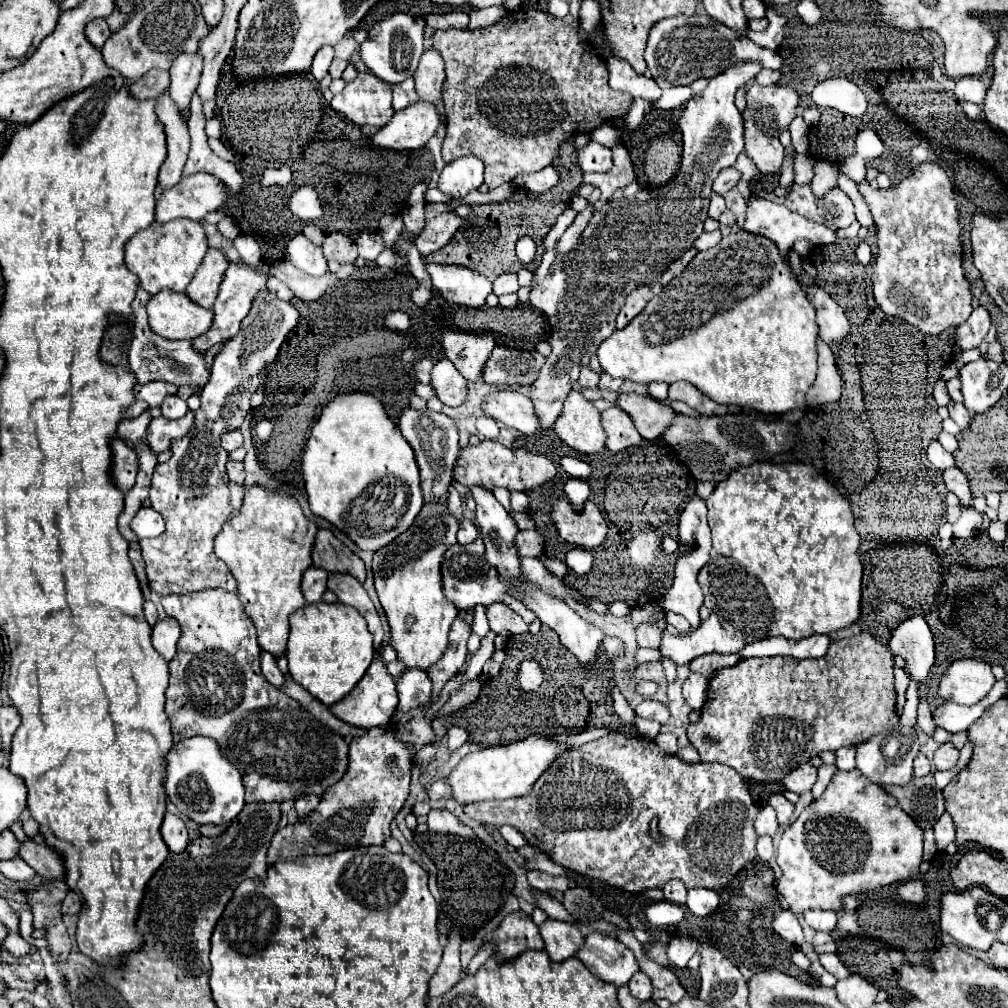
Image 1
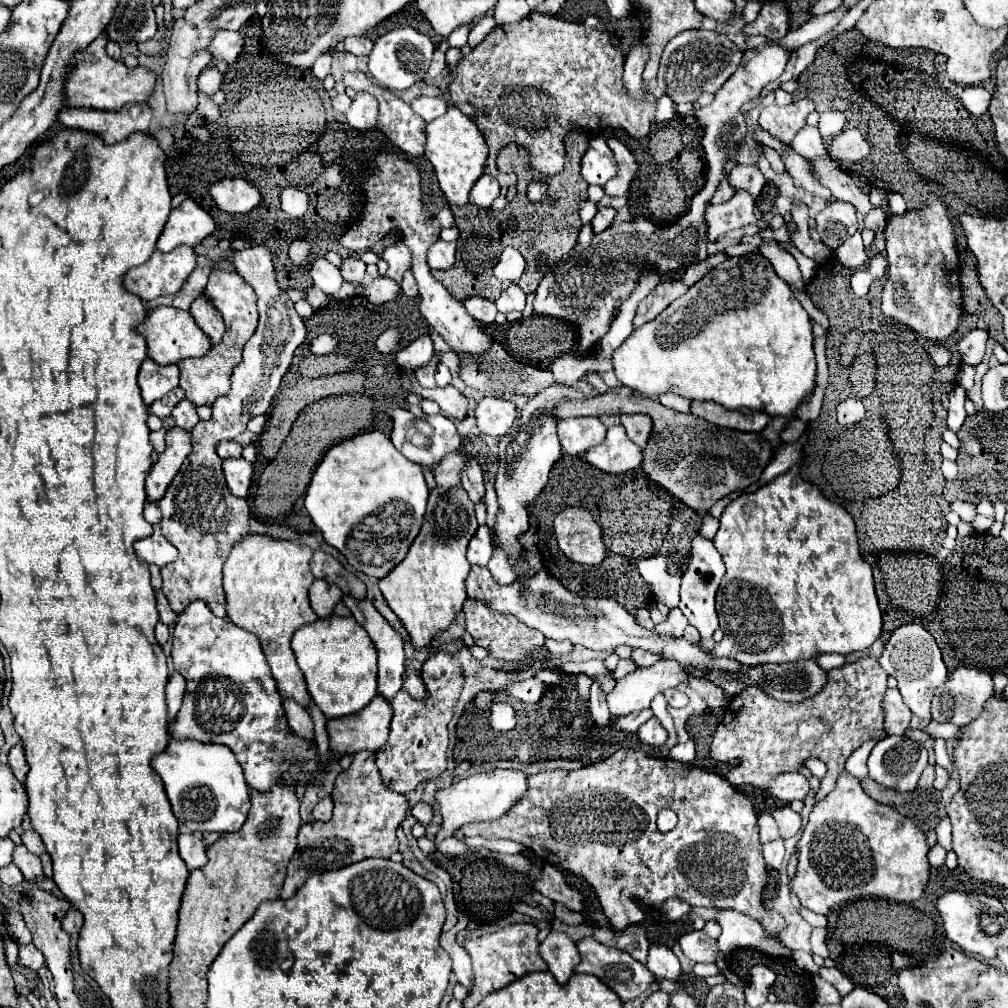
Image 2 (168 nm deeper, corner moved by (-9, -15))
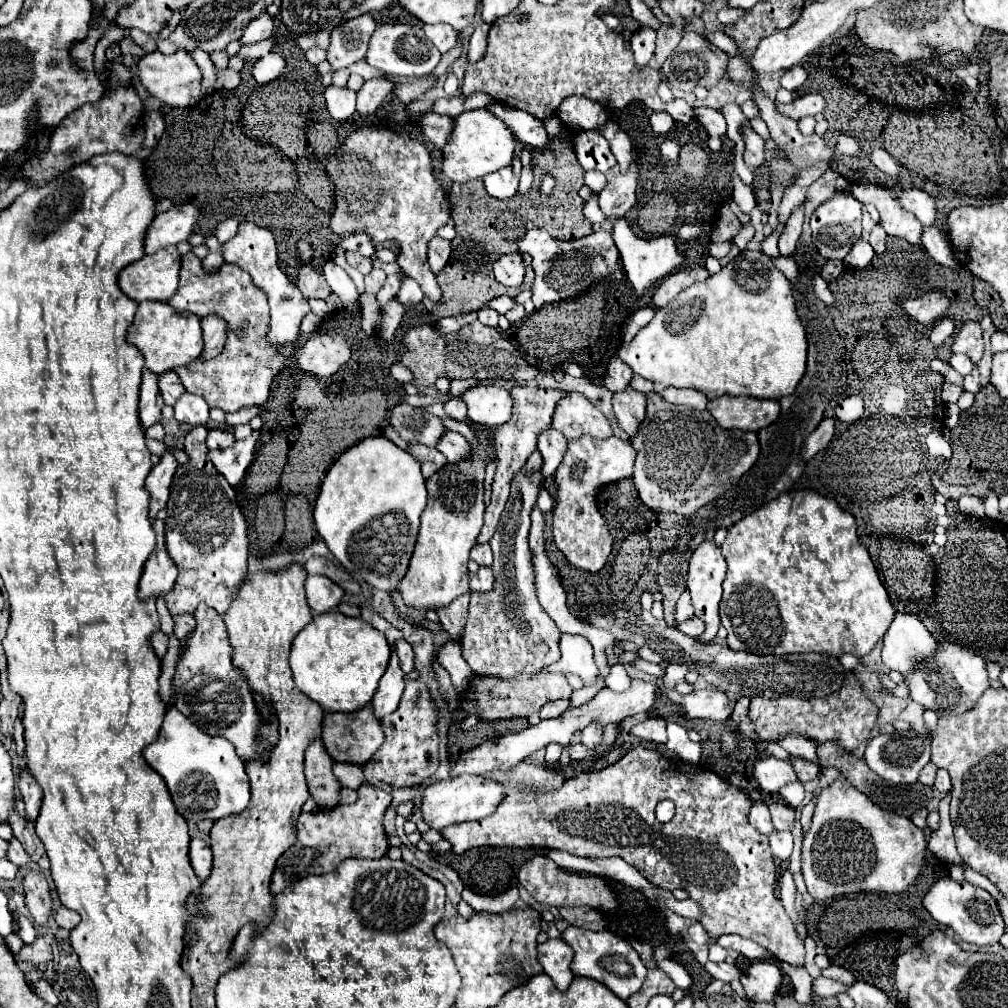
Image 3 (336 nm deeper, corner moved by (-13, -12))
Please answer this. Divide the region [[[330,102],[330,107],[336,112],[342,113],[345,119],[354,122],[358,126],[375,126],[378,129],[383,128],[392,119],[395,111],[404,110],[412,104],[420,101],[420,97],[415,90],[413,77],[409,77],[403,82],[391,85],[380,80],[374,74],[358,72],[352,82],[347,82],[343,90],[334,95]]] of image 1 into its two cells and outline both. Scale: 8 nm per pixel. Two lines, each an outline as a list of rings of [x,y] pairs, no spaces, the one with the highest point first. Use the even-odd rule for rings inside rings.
[[[358,72],[352,82],[334,95],[330,107],[358,126],[383,128],[392,119],[393,85],[374,74]]]
[[[413,77],[393,85],[393,110],[404,110],[404,108],[408,108],[408,106],[416,104],[418,101],[420,101],[420,97],[415,90]]]

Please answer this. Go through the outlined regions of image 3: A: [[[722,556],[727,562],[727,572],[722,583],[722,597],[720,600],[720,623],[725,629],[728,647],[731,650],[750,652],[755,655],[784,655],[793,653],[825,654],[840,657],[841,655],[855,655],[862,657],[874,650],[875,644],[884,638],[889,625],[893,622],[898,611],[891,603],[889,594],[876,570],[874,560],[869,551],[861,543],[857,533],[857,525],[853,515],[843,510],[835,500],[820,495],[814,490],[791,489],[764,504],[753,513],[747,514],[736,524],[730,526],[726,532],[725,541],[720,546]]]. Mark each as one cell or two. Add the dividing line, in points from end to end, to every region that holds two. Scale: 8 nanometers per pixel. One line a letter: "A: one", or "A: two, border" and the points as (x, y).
A: one

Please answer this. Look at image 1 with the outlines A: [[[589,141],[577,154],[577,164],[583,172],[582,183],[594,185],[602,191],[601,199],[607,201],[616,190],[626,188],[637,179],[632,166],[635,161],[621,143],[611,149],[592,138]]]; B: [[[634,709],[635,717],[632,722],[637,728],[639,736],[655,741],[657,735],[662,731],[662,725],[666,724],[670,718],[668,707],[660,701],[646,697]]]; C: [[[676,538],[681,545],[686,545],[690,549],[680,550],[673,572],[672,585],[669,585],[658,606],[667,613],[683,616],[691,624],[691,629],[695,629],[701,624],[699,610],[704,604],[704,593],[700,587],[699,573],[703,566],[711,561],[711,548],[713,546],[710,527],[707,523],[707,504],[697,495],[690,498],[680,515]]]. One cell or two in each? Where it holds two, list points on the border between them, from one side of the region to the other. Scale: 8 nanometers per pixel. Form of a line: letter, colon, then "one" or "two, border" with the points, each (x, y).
A: two, border (611, 149), (612, 165), (606, 171), (583, 173)
B: two, border (635, 715), (654, 719), (661, 725)
C: one

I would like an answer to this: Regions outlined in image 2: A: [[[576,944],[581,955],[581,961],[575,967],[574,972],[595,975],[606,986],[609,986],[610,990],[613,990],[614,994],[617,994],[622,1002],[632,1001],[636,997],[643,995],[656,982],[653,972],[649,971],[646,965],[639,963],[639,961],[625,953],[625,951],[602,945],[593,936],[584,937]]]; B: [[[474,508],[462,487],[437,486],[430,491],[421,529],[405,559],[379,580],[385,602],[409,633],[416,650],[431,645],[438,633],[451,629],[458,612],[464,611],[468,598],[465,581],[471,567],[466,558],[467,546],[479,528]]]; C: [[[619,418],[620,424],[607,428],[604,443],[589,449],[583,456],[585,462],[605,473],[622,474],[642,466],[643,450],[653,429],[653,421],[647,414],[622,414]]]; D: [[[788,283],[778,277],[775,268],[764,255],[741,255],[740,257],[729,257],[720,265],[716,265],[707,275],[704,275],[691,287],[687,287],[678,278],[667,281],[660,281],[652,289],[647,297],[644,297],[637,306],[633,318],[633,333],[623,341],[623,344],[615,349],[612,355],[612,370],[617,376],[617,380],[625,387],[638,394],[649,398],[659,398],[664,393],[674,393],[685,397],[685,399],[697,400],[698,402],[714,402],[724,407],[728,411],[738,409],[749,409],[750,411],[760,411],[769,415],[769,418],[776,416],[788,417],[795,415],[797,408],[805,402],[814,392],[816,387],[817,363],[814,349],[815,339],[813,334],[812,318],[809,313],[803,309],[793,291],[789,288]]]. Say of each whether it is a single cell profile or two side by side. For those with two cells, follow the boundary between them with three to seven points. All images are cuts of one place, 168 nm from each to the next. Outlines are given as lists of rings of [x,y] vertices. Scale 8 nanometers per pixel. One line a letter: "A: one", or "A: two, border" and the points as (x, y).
A: one
B: one
C: two, border (621, 423), (625, 433), (638, 446), (644, 449)
D: two, border (688, 288), (653, 318), (634, 329)

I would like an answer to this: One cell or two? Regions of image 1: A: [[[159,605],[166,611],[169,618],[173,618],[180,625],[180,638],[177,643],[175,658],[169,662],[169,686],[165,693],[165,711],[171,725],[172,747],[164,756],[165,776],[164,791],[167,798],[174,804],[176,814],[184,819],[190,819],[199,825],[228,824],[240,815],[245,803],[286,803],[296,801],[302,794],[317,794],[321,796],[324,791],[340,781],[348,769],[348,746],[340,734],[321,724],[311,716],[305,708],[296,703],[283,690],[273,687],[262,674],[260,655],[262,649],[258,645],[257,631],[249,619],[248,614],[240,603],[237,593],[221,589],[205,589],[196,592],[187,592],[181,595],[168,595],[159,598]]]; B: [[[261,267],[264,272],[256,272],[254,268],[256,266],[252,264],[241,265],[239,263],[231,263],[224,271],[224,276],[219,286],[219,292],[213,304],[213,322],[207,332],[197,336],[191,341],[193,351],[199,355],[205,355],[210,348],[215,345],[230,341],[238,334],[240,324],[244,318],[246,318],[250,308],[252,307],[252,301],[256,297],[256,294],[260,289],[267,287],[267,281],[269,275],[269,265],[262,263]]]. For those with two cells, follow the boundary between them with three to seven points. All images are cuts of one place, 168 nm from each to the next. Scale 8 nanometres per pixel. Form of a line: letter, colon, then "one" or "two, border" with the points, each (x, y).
A: two, border (173, 742), (199, 734), (211, 737), (218, 744), (221, 753), (241, 775), (245, 802)
B: one

